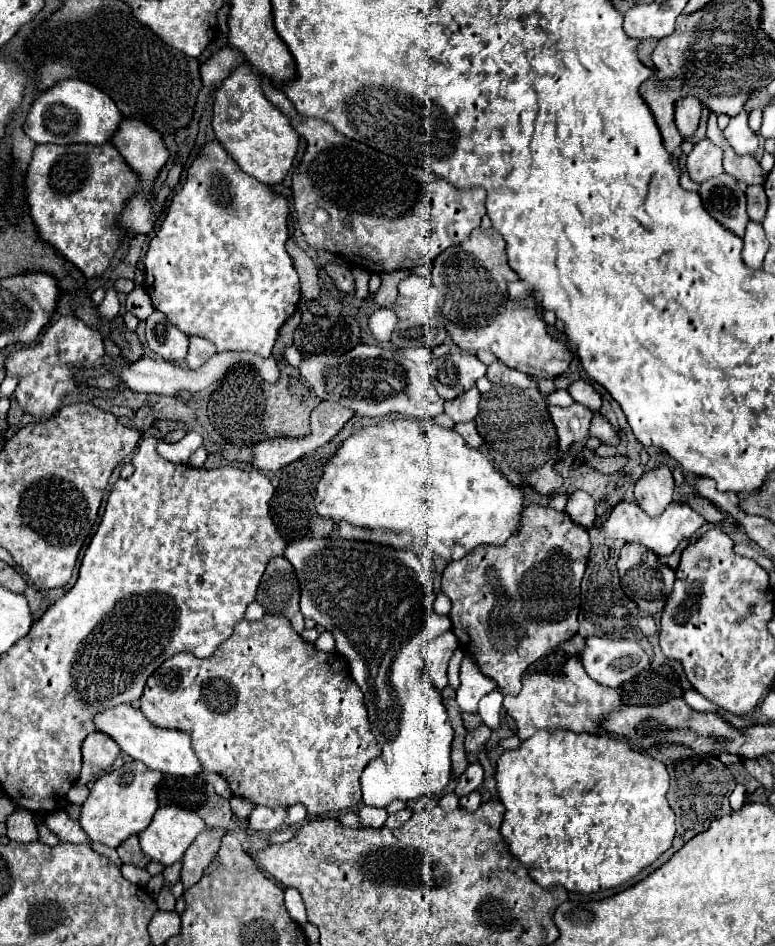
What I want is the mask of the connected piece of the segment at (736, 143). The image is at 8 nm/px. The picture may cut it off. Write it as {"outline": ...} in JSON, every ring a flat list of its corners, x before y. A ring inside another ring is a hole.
{"outline":[[746,108,735,118,731,118,729,126,723,130,727,142,731,144,731,148,737,154,755,154,757,150,757,136,755,132,749,128,748,111]]}

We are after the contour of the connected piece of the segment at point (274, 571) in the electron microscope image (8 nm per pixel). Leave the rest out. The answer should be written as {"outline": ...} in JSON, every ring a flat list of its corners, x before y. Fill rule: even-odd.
{"outline":[[283,556,269,560,257,588,257,602,269,614,281,614,289,618,297,634,305,630,305,619,299,612,299,582,293,566]]}

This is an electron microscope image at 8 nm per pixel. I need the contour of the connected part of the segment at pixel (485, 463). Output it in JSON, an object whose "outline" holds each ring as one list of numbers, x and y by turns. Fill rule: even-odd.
{"outline":[[383,418,381,422,373,424,373,426,367,426,367,428,361,428,357,430,355,434,351,434,345,442,339,444,337,452,329,458,329,462,323,466,323,476,317,484,317,496,315,496,315,510,321,518,331,518,333,522,349,522,353,526,359,526,359,528,369,528,369,530,389,530,389,532,397,532,397,534,403,534,403,532,409,532,419,544,421,542,429,542,429,550,445,560,461,560,467,552,471,552,473,548,477,548,479,544,503,544,509,534,513,534,513,530,517,528,519,524,519,516,521,516,521,510,525,508,525,500,523,500,523,492,513,486,503,474,499,474,499,470,493,466,493,462,481,452,481,450,473,450,473,448,467,448,465,446,465,440,453,432,453,430,445,430,429,420,409,420,409,418]]}

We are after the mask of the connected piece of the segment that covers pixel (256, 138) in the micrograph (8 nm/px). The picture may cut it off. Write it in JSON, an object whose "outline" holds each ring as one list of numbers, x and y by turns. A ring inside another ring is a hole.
{"outline":[[237,66,215,90,213,132,225,152,253,178,263,184,279,184,289,172,297,154,299,134,261,92,261,78,249,74,249,66],[231,110,239,110,239,118,229,118]]}

